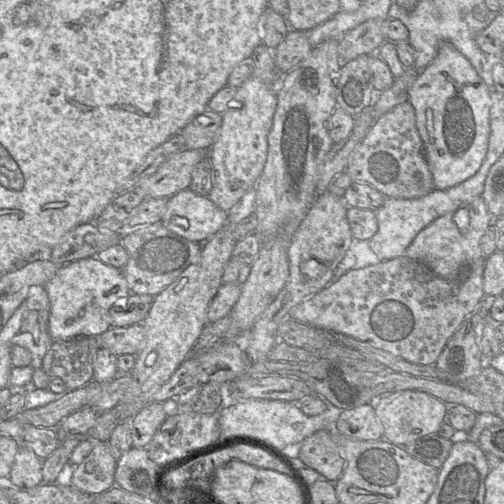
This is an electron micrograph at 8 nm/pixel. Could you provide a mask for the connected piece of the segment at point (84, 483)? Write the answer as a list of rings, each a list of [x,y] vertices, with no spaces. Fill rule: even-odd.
[[[94,441],[95,446],[88,456],[71,472],[71,485],[87,494],[100,494],[115,485],[117,460],[113,457],[108,442]]]

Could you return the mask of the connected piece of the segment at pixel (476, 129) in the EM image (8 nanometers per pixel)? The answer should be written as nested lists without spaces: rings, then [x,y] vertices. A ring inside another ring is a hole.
[[[441,43],[436,57],[428,64],[428,66],[419,73],[408,92],[408,101],[412,104],[416,115],[416,126],[420,138],[423,142],[424,154],[433,177],[435,189],[446,190],[452,188],[468,178],[472,177],[482,165],[489,146],[490,136],[490,109],[494,102],[495,91],[490,91],[483,80],[479,77],[470,62],[450,43]]]

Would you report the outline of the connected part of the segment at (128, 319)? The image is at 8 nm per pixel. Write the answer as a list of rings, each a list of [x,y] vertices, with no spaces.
[[[130,293],[123,300],[114,303],[109,309],[112,327],[127,327],[143,323],[152,304],[154,296]]]

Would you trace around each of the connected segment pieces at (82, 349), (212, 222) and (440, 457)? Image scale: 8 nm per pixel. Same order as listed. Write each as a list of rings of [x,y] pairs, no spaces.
[[[77,336],[53,341],[43,358],[42,368],[50,377],[61,378],[68,391],[93,380],[93,364],[98,351],[98,338]]]
[[[190,188],[168,198],[161,223],[188,240],[204,244],[228,221],[228,213],[218,208],[207,196]]]
[[[428,434],[402,447],[412,457],[440,469],[447,459],[453,446],[453,441],[440,437],[438,434]]]

